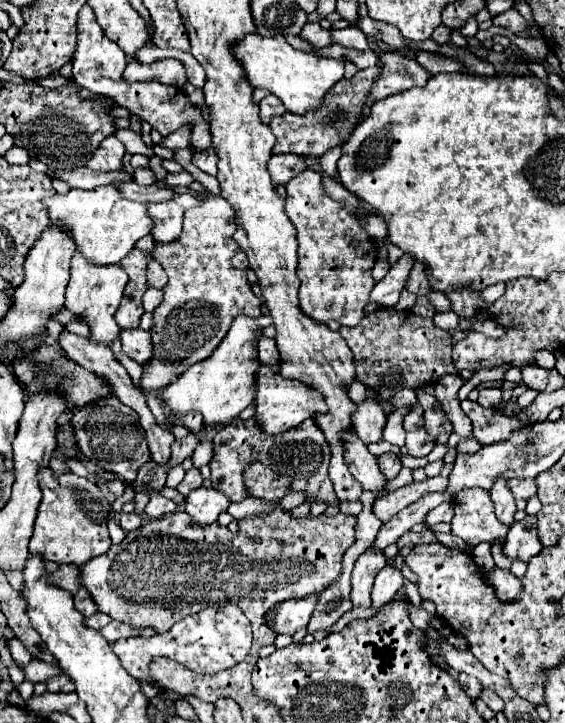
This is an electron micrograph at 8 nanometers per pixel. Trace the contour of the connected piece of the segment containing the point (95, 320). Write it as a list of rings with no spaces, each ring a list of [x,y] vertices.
[[[78,252],[74,254],[74,258],[70,262],[70,282],[66,288],[66,310],[88,324],[88,328],[90,328],[88,338],[94,340],[96,344],[112,346],[114,340],[118,340],[120,326],[114,320],[114,312],[120,306],[126,284],[128,284],[128,276],[118,264],[94,266],[94,264],[88,264]]]

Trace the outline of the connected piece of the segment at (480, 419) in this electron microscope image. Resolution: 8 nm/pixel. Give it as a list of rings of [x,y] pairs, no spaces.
[[[462,400],[460,404],[462,404],[462,410],[466,412],[466,416],[472,420],[474,438],[480,440],[482,444],[492,444],[496,440],[504,440],[504,438],[508,438],[508,434],[514,428],[526,426],[526,422],[518,420],[516,416],[500,414],[494,408],[492,410],[482,408],[478,402],[472,402],[472,400]]]

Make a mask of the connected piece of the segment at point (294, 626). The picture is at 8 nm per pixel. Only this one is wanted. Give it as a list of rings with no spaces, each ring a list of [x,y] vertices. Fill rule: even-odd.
[[[310,594],[304,598],[294,598],[294,600],[286,600],[278,606],[274,606],[268,614],[266,620],[270,624],[270,628],[274,628],[274,632],[278,634],[296,634],[300,628],[306,628],[310,622],[310,616],[318,604],[318,594]]]

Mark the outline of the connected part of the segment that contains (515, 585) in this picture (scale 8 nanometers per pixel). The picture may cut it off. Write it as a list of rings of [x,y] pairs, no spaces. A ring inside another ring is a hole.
[[[494,568],[492,574],[494,574],[494,590],[502,602],[516,600],[522,594],[522,582],[512,572],[504,572],[504,570]]]

